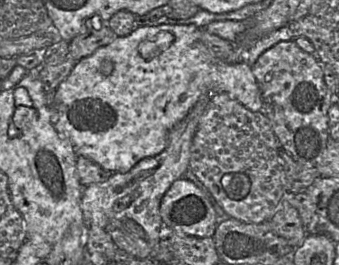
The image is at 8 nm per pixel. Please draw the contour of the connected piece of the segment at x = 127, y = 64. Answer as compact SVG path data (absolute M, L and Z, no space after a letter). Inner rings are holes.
M193 24L145 25L136 27L127 36L117 36L90 56L77 61L68 77L55 91L55 101L50 106L58 115L58 120L53 125L55 130L72 143L77 155L89 158L112 173L127 173L140 160L161 153L168 145L171 130L186 117L205 93L227 93L254 112L262 111L263 107L262 96L251 67L245 62L228 63L217 57L201 41L201 28ZM163 31L173 35L172 43L150 59L143 58L139 53L140 43Z

